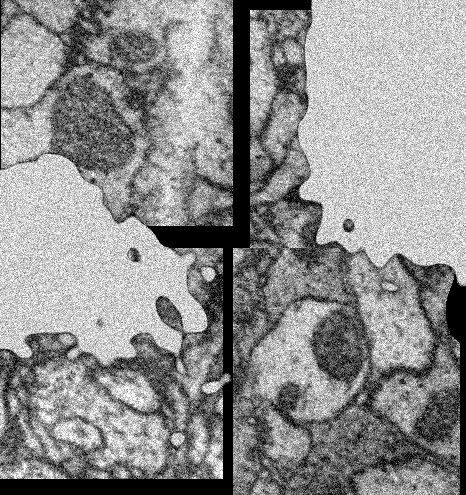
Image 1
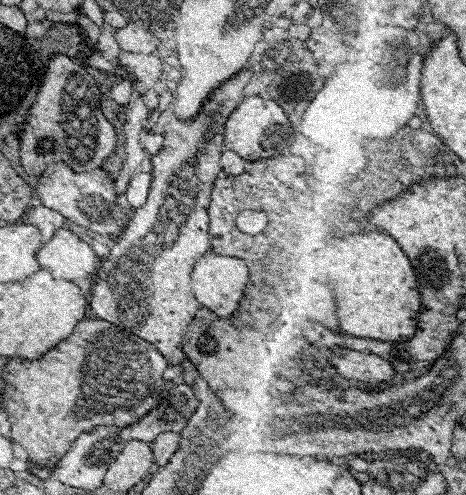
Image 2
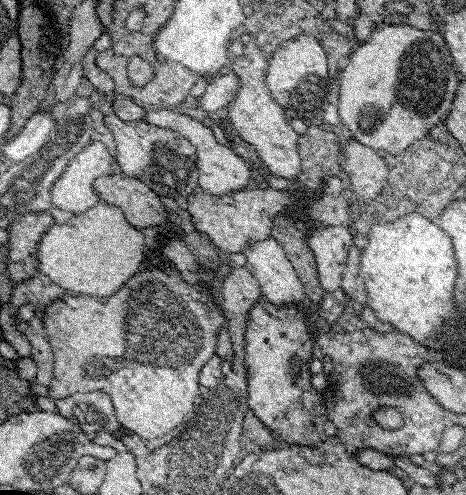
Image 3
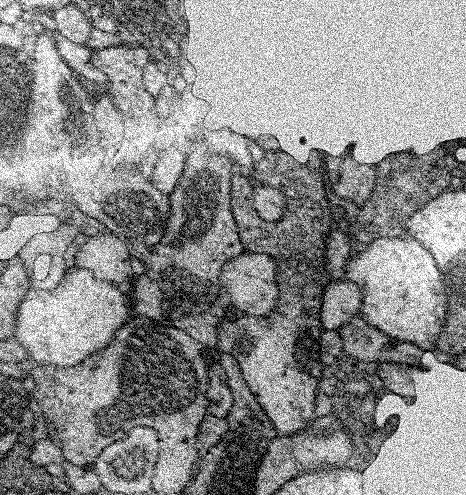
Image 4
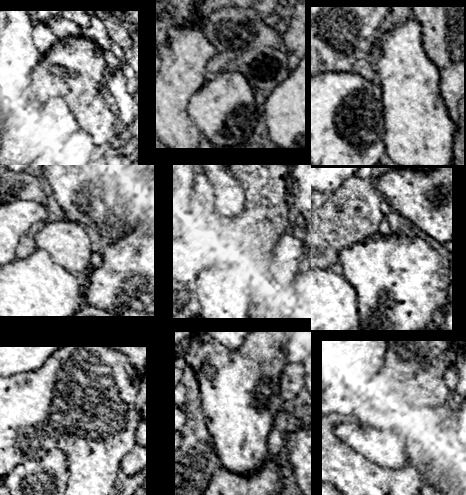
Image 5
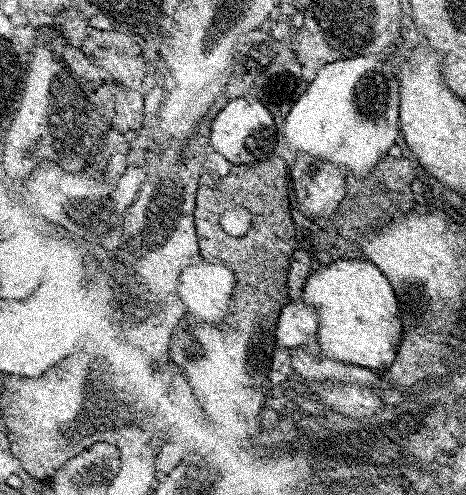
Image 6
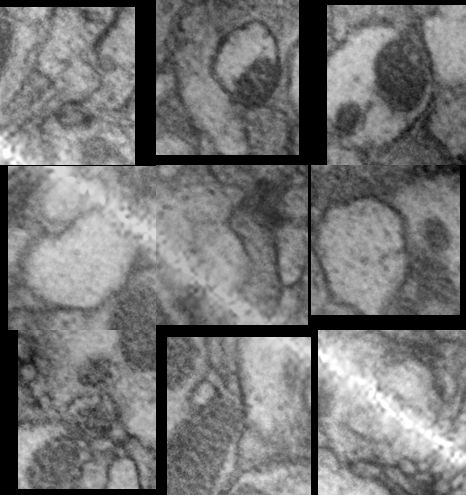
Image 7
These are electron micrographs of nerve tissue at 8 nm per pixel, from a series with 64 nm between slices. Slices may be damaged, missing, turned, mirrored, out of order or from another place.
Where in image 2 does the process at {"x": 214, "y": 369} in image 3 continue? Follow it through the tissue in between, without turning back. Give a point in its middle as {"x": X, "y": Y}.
{"x": 166, "y": 444}

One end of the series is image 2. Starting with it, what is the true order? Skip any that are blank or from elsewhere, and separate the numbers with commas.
2, 6, 4, 5, 1, 7, 3

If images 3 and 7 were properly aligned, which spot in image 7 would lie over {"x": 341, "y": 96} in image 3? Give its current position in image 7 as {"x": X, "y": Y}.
{"x": 291, "y": 84}

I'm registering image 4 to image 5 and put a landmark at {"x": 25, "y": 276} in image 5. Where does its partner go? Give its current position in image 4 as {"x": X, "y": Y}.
{"x": 75, "y": 295}

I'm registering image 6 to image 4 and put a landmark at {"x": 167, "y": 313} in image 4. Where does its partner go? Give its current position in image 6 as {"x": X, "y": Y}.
{"x": 120, "y": 322}

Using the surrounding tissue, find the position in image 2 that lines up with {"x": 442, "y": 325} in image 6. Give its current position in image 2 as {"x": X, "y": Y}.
{"x": 462, "y": 300}

